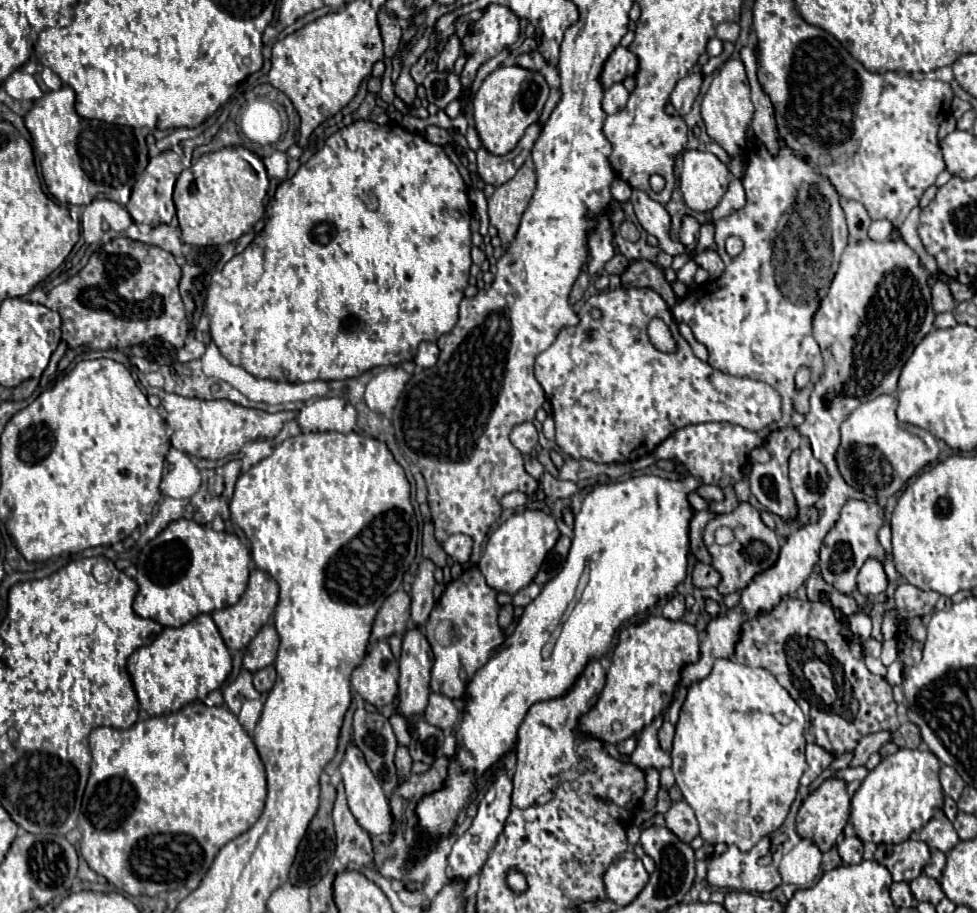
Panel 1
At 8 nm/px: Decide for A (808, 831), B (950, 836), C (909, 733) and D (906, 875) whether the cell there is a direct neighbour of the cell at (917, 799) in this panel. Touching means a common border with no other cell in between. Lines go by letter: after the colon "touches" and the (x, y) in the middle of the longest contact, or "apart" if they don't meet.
A: touches (850, 809)
B: touches (929, 820)
C: touches (911, 748)
D: touches (895, 843)

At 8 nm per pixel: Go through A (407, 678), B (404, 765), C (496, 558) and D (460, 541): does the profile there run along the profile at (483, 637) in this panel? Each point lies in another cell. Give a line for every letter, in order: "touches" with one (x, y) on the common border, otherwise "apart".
A: touches (433, 655)
B: apart
C: touches (485, 580)
D: touches (468, 568)

